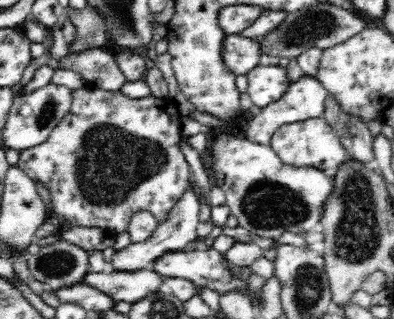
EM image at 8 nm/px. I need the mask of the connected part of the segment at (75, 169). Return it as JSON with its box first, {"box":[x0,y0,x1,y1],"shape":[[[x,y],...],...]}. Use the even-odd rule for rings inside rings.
{"box":[16,84,189,236],"shape":[[[84,84],[82,88],[72,90],[72,99],[69,106],[68,114],[52,129],[46,142],[33,146],[32,148],[21,150],[18,154],[18,163],[16,165],[30,180],[35,183],[39,182],[49,196],[49,204],[51,204],[51,212],[56,217],[63,218],[72,226],[83,226],[86,228],[101,228],[106,230],[110,235],[116,236],[120,232],[126,232],[131,218],[139,212],[148,212],[158,219],[161,223],[168,218],[170,209],[183,197],[184,192],[188,190],[189,184],[189,165],[180,151],[179,142],[181,140],[181,124],[180,113],[169,97],[154,97],[132,99],[126,97],[122,92],[114,90],[103,90],[94,84]]]}

